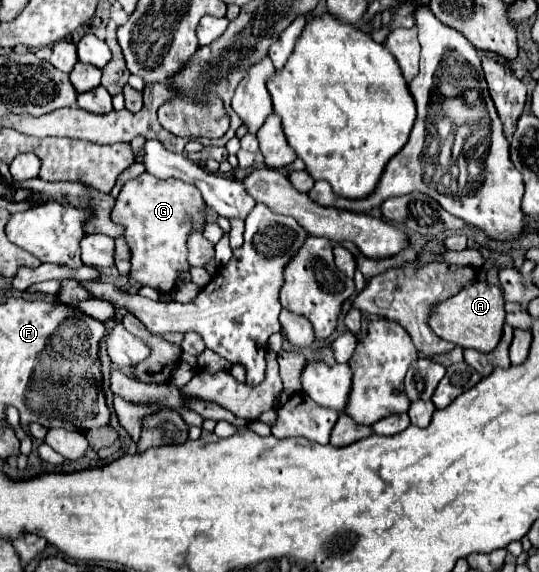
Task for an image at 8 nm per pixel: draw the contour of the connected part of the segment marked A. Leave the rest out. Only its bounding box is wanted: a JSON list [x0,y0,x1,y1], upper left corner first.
[428,281,506,353]

